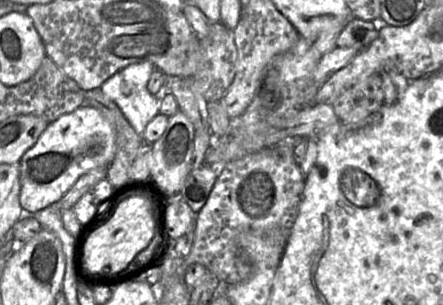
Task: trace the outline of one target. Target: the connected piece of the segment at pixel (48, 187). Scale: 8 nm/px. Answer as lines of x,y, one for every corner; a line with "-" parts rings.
80,106
50,123
18,163
24,213
35,213
56,204
72,185
92,169
108,167
116,152
115,131
102,113

